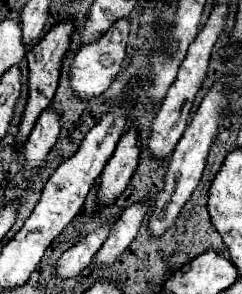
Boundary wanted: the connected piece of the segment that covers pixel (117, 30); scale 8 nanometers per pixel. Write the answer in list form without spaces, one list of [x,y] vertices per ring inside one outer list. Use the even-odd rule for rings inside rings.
[[[120,19],[96,43],[88,43],[80,47],[70,67],[70,89],[76,93],[76,97],[92,99],[102,95],[110,87],[126,57],[126,41],[128,41],[128,21]]]

